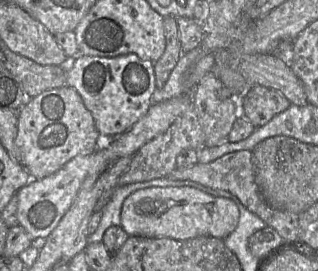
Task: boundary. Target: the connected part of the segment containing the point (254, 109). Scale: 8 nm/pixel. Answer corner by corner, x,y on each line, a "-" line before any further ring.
255,85
247,89
240,100
240,114
255,127
268,123
274,116
291,105
290,101
279,91

